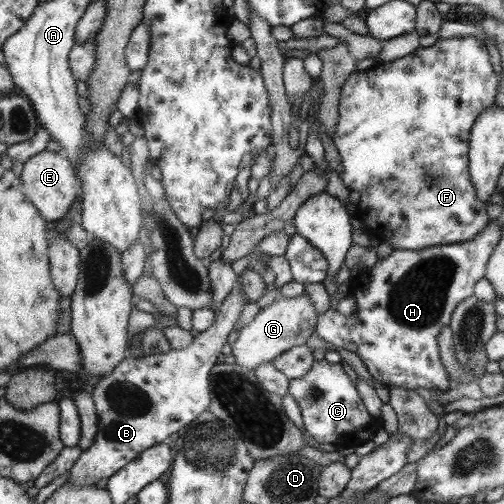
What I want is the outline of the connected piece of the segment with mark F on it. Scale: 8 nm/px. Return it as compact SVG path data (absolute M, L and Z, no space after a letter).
M473 36L465 38L449 38L438 40L429 47L417 47L410 55L392 60L388 63L378 63L364 71L353 71L341 85L339 103L337 104L338 121L335 134L332 136L343 171L339 176L348 190L359 192L360 197L355 205L358 224L363 226L367 238L373 241L387 242L392 249L421 250L431 246L458 245L459 242L470 241L486 228L491 220L485 213L486 203L477 198L476 190L468 173L468 140L477 116L487 106L495 104L497 93L497 76L489 64L489 54L483 41L475 40Z

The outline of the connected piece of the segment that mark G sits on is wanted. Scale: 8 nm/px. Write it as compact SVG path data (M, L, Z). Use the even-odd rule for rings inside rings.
M305 292L293 298L279 298L274 300L269 306L259 309L254 318L239 330L236 341L231 345L231 354L235 358L235 364L253 370L257 365L262 365L266 362L271 363L274 358L285 353L292 346L303 345L315 332L318 315Z

